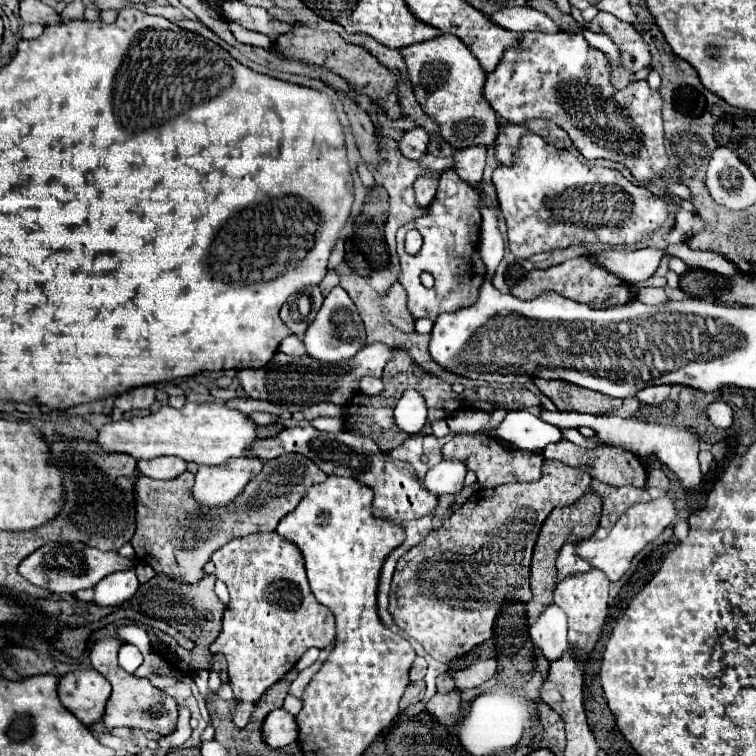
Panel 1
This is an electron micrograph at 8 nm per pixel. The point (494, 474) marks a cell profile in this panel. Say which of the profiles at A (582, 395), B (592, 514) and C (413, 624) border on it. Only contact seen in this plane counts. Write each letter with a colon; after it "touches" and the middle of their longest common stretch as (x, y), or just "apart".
A: apart
B: apart
C: touches (517, 482)

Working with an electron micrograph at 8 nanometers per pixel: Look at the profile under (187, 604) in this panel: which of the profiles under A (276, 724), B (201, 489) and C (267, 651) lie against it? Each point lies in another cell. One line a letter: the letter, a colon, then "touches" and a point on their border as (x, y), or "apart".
A: apart
B: apart
C: touches (219, 631)

